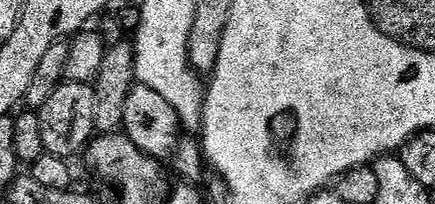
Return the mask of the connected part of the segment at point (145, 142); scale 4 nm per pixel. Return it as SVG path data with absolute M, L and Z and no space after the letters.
M136 84L129 96L126 97L125 118L123 123L123 133L143 154L147 154L150 158L157 160L165 160L176 150L176 155L172 160L176 164L176 170L181 174L181 179L196 180L200 173L206 170L206 159L201 143L196 142L180 142L176 146L176 130L180 126L178 113L174 112L174 108L170 108L170 103L158 92L154 92L154 88L146 88L145 86Z

